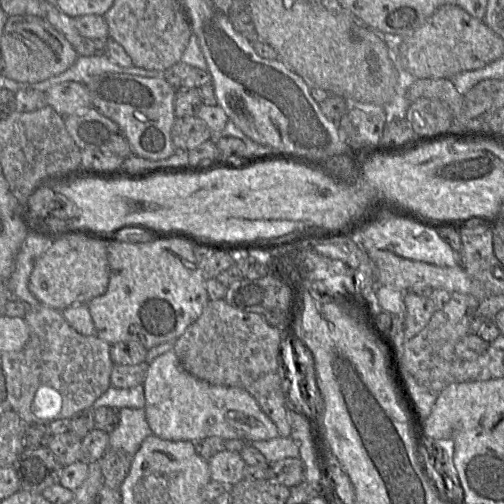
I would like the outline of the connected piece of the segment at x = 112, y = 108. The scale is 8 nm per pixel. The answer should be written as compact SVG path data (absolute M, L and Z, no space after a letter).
M107 72L94 77L85 86L90 94L92 107L120 127L133 155L149 160L161 160L175 153L171 129L176 119L176 90L164 78Z

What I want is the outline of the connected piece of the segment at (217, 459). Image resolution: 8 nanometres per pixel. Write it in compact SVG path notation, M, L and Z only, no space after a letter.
M223 450L216 453L209 461L211 480L232 487L243 477L245 461L238 452Z

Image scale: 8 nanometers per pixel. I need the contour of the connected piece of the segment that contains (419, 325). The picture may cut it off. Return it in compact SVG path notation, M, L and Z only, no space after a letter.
M404 291L403 301L406 306L402 338L410 340L417 335L430 321L436 307L430 298Z

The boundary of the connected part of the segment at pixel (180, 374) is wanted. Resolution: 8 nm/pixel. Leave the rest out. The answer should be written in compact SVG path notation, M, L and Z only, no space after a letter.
M174 350L158 356L143 383L145 415L152 433L168 441L196 441L217 436L247 443L279 437L273 421L245 388L214 385L199 380L181 365Z

